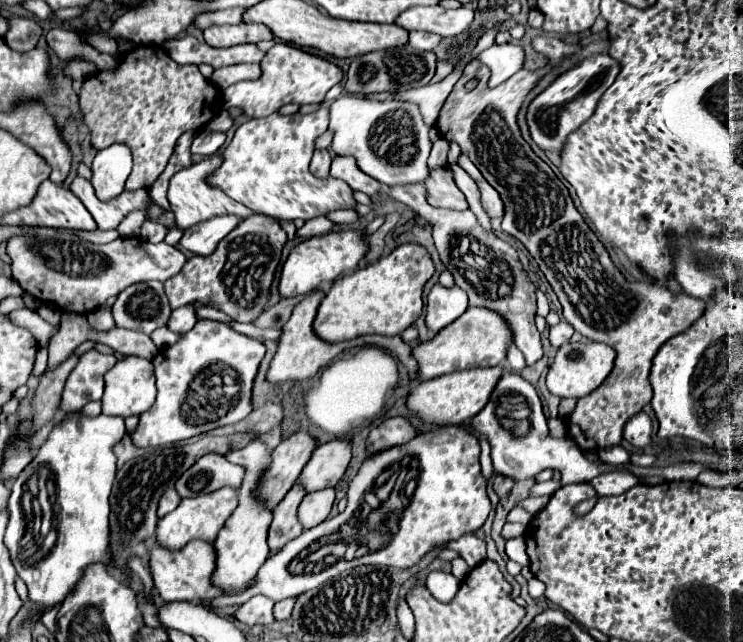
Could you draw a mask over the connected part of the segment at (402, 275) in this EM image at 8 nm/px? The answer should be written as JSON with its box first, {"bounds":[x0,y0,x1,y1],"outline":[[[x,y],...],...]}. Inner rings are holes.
{"bounds":[315,244,435,342],"outline":[[[401,244],[389,256],[335,280],[319,304],[315,332],[325,342],[343,342],[361,334],[397,336],[409,328],[423,310],[423,288],[435,266],[421,244]]]}

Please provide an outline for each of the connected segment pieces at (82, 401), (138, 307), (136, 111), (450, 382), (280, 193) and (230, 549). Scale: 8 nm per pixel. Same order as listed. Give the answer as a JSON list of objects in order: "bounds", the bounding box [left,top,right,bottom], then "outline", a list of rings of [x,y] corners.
[{"bounds":[59,350,117,414],"outline":[[[87,350],[75,370],[71,370],[65,390],[61,394],[61,404],[59,408],[65,414],[71,414],[71,410],[81,410],[87,402],[101,400],[103,396],[103,376],[105,372],[115,366],[117,358],[111,354],[101,354],[97,350]]]},{"bounds":[113,280,171,334],"outline":[[[149,280],[125,288],[115,304],[113,318],[115,326],[125,330],[137,330],[151,334],[153,330],[167,324],[171,316],[171,306],[163,290],[163,282]]]},{"bounds":[79,46,215,190],"outline":[[[141,46],[121,58],[115,72],[97,72],[81,86],[79,106],[83,120],[91,132],[91,144],[101,150],[115,142],[127,144],[133,154],[133,170],[125,182],[125,190],[149,188],[165,170],[173,154],[179,134],[185,130],[201,130],[215,116],[213,106],[205,106],[203,88],[211,82],[203,78],[195,64],[177,64],[161,46]]]},{"bounds":[407,366,503,426],"outline":[[[491,366],[491,368],[457,370],[433,380],[425,380],[411,390],[407,406],[415,410],[423,420],[439,424],[439,426],[467,422],[475,414],[479,414],[483,406],[489,402],[491,390],[495,388],[495,382],[499,382],[501,374],[503,374],[503,366]]]},{"bounds":[209,84,355,220],"outline":[[[342,84],[332,87],[319,110],[305,116],[271,114],[241,124],[231,144],[223,150],[223,164],[215,170],[215,174],[211,174],[209,182],[233,200],[277,220],[309,220],[315,216],[325,216],[331,210],[355,208],[353,192],[343,180],[335,180],[331,176],[321,180],[309,172],[309,162],[315,150],[313,142],[328,129],[329,106],[342,91]]]},{"bounds":[213,440,273,594],"outline":[[[253,440],[245,448],[229,452],[227,460],[233,462],[233,464],[243,466],[245,468],[245,478],[243,478],[243,484],[239,488],[239,506],[235,508],[231,518],[225,522],[223,530],[219,530],[219,536],[213,542],[213,546],[217,550],[217,570],[213,574],[213,584],[221,586],[229,594],[241,594],[241,592],[245,592],[247,582],[251,578],[255,578],[259,566],[263,566],[263,562],[269,556],[267,530],[269,530],[269,524],[273,520],[273,510],[269,510],[261,502],[259,484],[261,484],[261,478],[263,478],[265,470],[271,464],[271,450],[263,442]]]}]

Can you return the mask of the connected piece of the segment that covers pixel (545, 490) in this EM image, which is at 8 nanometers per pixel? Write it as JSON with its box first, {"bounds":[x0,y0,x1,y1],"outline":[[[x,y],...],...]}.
{"bounds":[531,480,561,496],"outline":[[[549,480],[545,482],[537,482],[531,488],[531,496],[551,496],[555,491],[561,487],[560,481]]]}

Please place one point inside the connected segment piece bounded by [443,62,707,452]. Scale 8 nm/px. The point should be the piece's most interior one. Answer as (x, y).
(636, 318)

